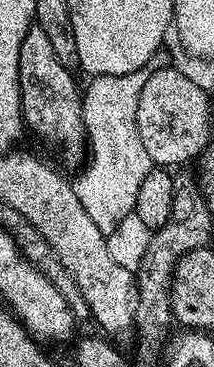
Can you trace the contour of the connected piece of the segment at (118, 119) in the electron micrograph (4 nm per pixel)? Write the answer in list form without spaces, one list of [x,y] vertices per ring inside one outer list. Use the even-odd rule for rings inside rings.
[[[155,53],[141,69],[130,71],[130,75],[93,77],[82,89],[87,157],[72,186],[78,195],[78,203],[86,207],[86,215],[90,215],[98,231],[106,235],[114,232],[122,219],[134,212],[138,187],[142,187],[142,179],[146,179],[148,172],[154,168],[138,133],[136,112],[142,87],[151,73],[169,64],[166,53]]]

